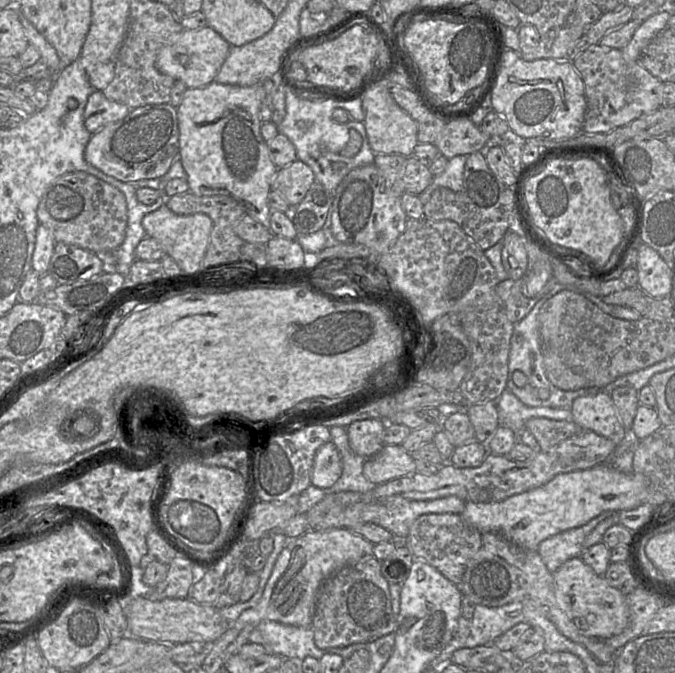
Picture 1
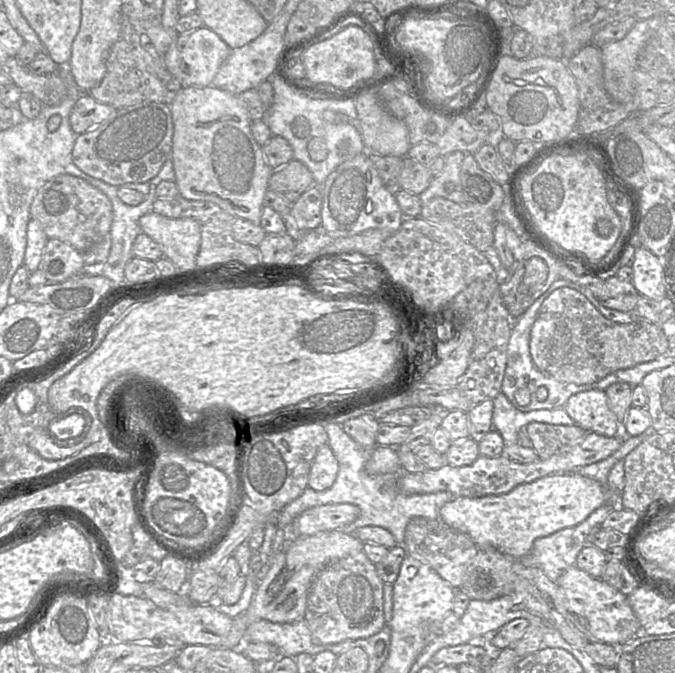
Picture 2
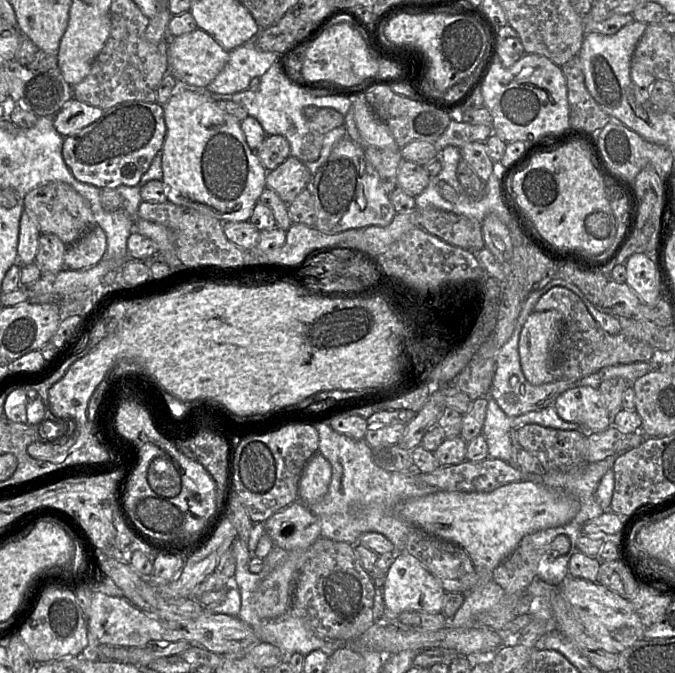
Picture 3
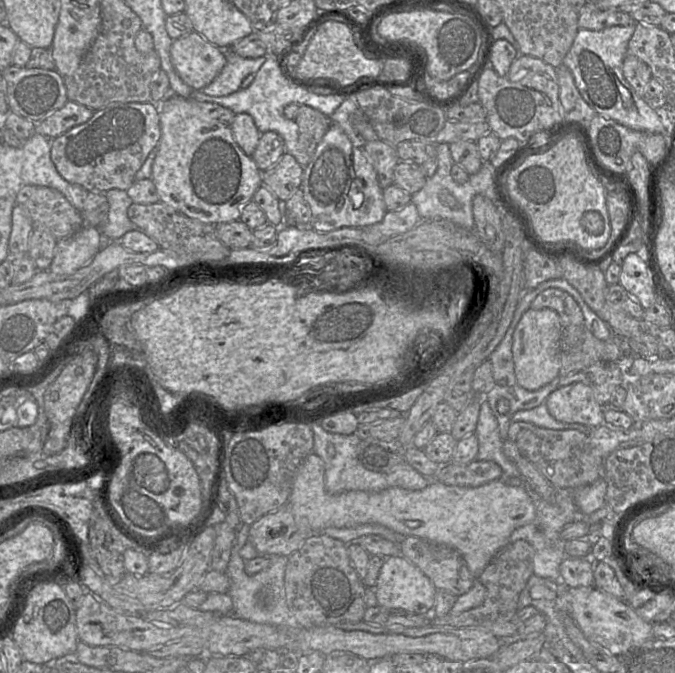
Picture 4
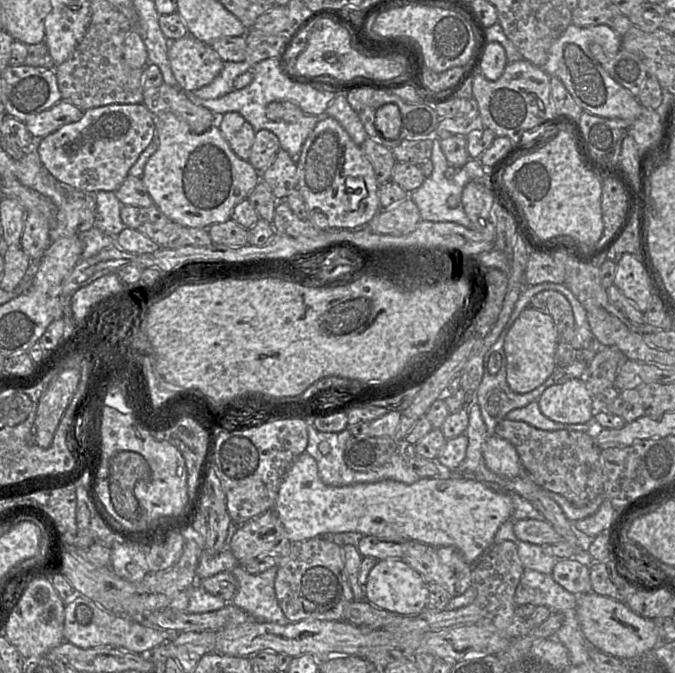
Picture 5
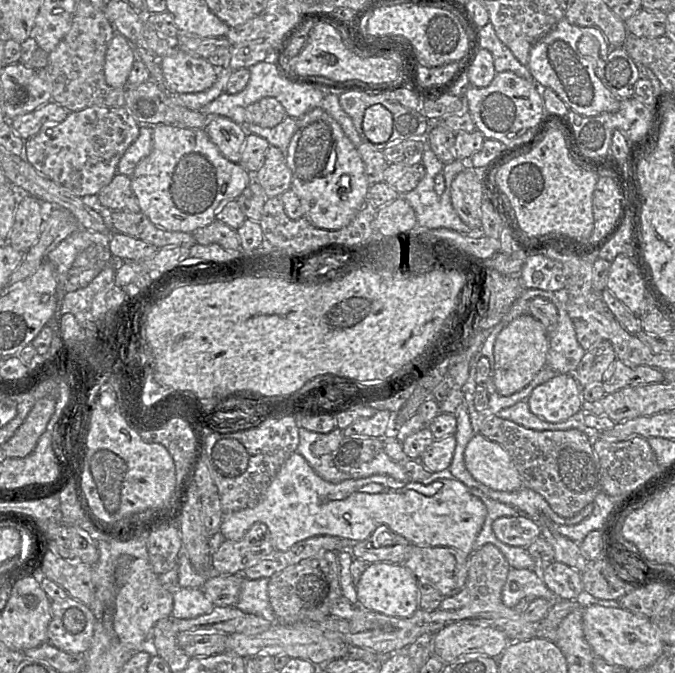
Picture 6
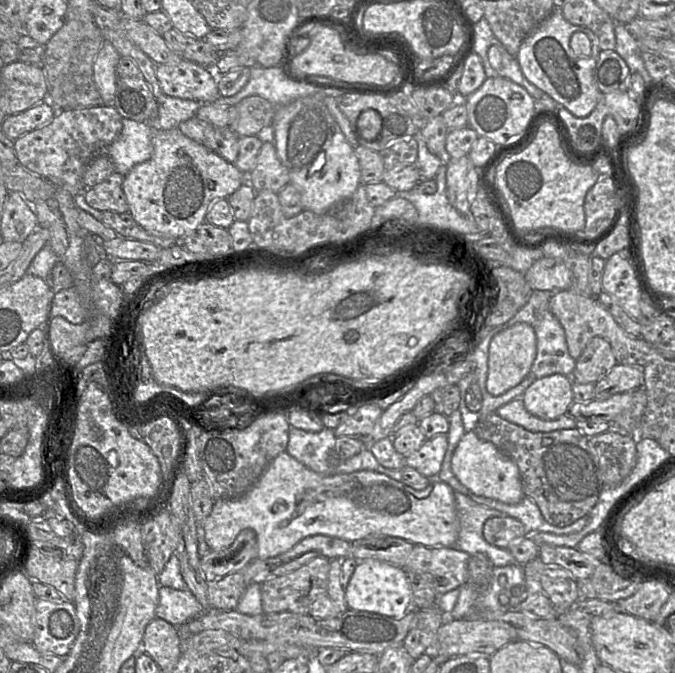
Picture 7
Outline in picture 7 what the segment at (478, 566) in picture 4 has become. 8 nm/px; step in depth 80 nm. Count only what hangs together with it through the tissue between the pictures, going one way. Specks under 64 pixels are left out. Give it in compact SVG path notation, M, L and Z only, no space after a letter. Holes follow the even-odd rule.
M285 451L280 453L269 463L263 474L257 480L257 482L243 496L236 499L218 500L214 504L213 509L210 515L205 520L203 526L204 540L210 550L219 551L228 548L234 542L234 540L242 530L252 529L255 531L257 537L257 559L266 559L278 556L291 549L300 540L314 535L326 535L336 537L345 541L349 541L351 543L369 537L391 536L404 539L412 543L413 545L423 545L426 547L454 547L456 545L459 532L459 519L456 509L454 492L455 491L451 488L451 486L449 486L445 482L429 484L423 490L415 490L400 481L394 480L386 476L385 474L369 470L356 471L348 474L340 473L334 475L321 475L310 470Z

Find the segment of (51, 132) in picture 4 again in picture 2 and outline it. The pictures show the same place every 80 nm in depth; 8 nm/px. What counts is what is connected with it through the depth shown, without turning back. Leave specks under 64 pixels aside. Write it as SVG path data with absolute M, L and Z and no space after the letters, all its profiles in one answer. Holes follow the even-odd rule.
M84 93L75 103L69 122L72 130L79 135L107 120L115 110Z

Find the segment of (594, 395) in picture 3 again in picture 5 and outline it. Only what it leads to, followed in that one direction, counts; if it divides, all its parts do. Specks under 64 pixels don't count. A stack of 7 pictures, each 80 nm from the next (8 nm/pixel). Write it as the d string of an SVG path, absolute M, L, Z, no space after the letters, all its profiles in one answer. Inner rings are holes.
M572 378L548 387L537 400L541 413L553 422L584 424L592 420L596 411L602 411L600 401L588 391L584 381Z

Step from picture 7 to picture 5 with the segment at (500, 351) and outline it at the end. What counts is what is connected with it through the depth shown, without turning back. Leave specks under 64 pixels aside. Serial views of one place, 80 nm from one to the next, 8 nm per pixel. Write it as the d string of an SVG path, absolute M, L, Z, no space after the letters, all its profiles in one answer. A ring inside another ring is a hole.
M531 307L525 308L504 340L506 382L511 391L526 394L541 386L556 370L557 330L551 316Z

